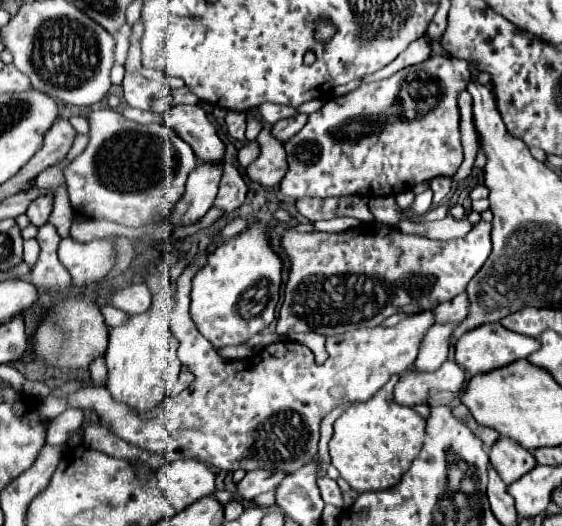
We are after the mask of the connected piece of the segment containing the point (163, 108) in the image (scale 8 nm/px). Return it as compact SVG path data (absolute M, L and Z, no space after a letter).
M125 72L123 90L125 90L125 100L131 108L151 110L163 116L175 104L187 104L187 102L197 104L199 102L199 98L191 94L185 86L173 90L167 84L159 84L155 80L143 78L139 72L133 72L133 74Z

